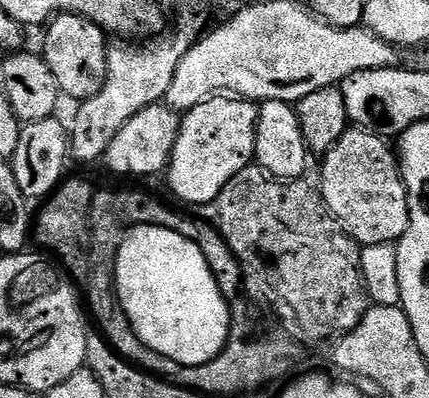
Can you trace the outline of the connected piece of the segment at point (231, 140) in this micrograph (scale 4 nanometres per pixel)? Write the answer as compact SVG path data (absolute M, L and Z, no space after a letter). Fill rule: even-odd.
M215 96L185 111L170 153L170 190L182 202L201 208L220 196L220 188L255 161L258 106L237 96Z

